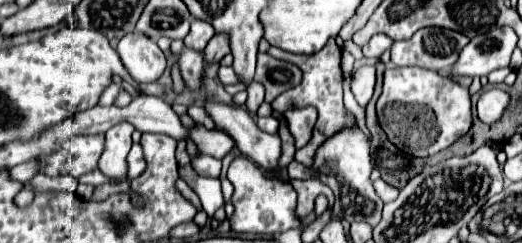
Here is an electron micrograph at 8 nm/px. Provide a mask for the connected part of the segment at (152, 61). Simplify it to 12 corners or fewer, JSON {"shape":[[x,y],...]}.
{"shape":[[139,31],[119,41],[137,83],[157,81],[167,67],[157,43]]}

